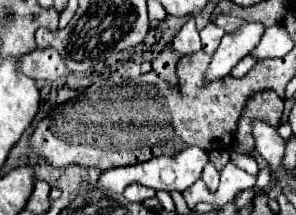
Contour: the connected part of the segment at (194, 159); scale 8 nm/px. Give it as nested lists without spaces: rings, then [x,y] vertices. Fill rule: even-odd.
[[[189,146],[185,148],[183,152],[179,152],[177,156],[173,158],[167,158],[167,156],[159,156],[159,158],[153,158],[153,160],[147,160],[143,164],[135,164],[135,166],[123,166],[123,168],[113,168],[113,170],[107,170],[103,172],[103,176],[99,178],[97,186],[99,188],[105,188],[105,190],[111,190],[111,192],[123,192],[127,184],[133,184],[133,182],[139,182],[147,188],[153,188],[153,190],[165,190],[165,192],[185,192],[193,182],[197,182],[201,178],[201,172],[203,172],[203,166],[209,162],[207,158],[209,154],[197,146]]]

